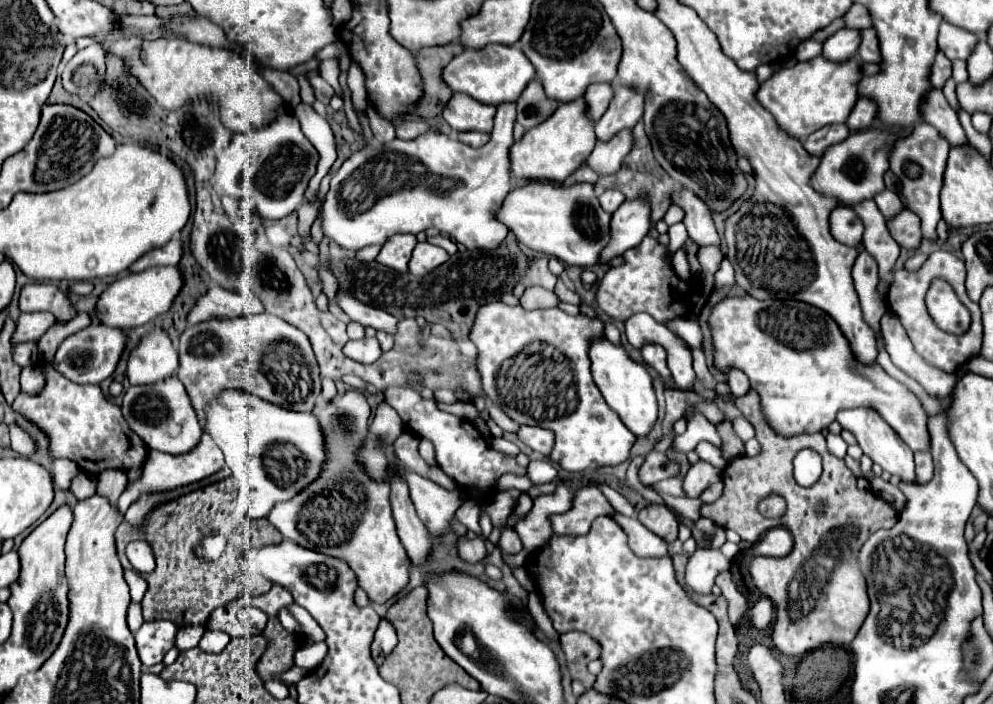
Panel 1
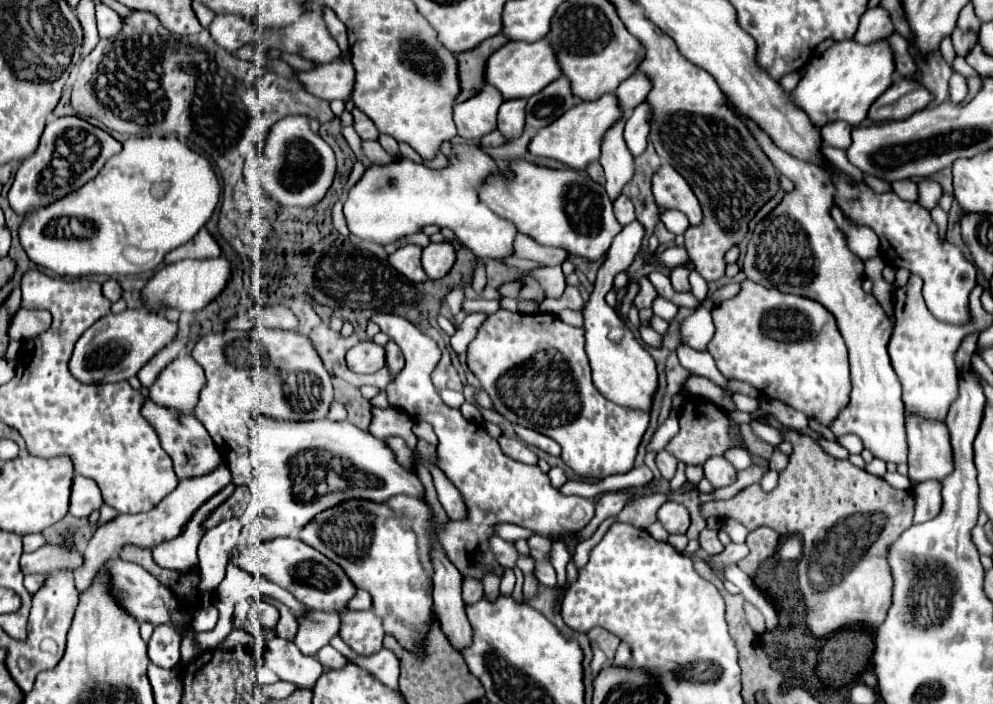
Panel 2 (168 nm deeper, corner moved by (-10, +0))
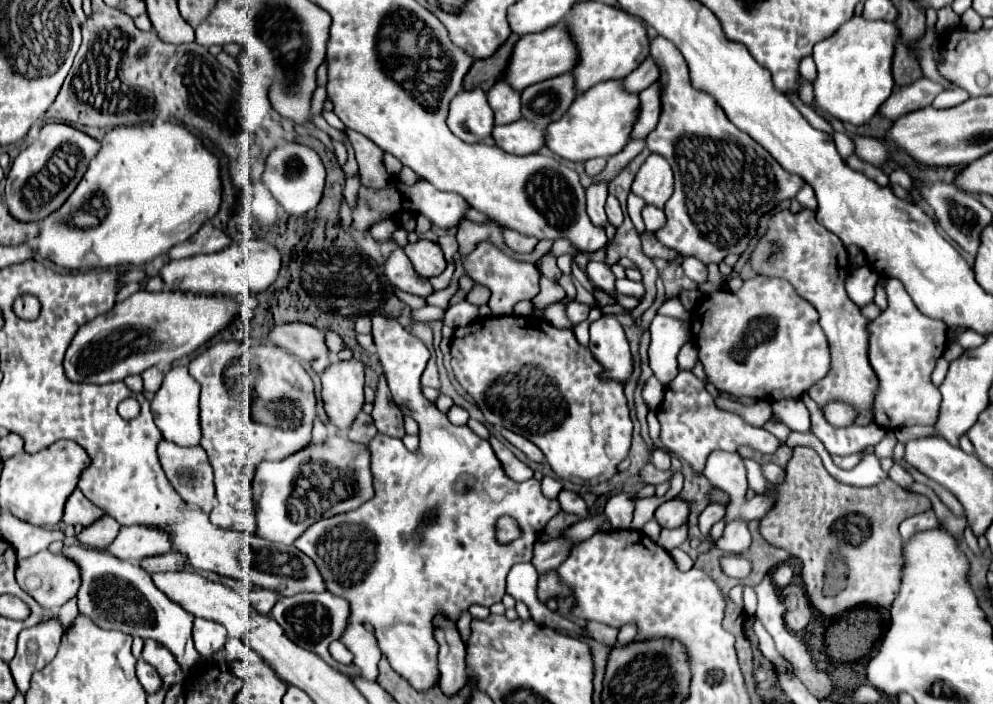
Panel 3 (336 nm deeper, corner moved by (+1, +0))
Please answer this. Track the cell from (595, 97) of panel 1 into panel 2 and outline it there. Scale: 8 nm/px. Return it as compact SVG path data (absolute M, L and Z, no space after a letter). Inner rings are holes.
M635 72L633 76L629 76L619 84L619 88L615 90L615 96L619 98L621 108L629 112L647 98L647 92L651 92L651 80L647 80L643 72Z

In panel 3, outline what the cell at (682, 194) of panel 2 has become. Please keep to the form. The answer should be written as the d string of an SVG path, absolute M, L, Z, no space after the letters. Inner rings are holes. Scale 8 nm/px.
M650 154L636 174L632 192L646 200L646 204L664 208L674 192L674 176L670 164L658 154Z

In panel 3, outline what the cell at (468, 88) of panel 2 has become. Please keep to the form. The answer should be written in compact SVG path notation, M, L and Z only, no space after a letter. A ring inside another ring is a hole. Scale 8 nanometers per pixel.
M512 34L492 56L474 60L468 74L464 76L464 90L482 88L484 92L488 92L496 84L496 72L500 72L500 68L504 68L504 60L508 60L508 52L512 52L512 44L516 40L518 40L518 36Z

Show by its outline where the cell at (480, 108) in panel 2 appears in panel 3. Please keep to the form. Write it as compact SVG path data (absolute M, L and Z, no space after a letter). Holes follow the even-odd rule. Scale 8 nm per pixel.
M480 88L456 94L450 102L446 124L454 136L470 144L488 138L494 128L494 116L486 94Z

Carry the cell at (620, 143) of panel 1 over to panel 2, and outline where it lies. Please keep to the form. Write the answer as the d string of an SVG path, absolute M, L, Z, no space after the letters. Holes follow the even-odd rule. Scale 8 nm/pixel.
M641 102L633 116L625 122L625 142L631 148L633 156L639 156L647 148L647 136L651 130L651 106L647 102Z

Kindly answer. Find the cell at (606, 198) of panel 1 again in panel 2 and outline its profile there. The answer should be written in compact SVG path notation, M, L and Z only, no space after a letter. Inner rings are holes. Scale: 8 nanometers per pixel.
M621 194L621 196L613 202L613 212L615 212L615 218L617 218L617 222L619 222L621 226L631 224L631 222L635 220L633 204L631 204L631 200L629 200L625 194Z

